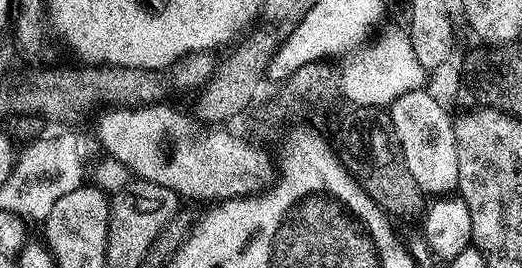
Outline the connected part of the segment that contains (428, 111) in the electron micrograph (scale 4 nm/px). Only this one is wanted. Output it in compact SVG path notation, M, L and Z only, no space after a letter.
M423 90L406 91L387 107L387 122L415 184L429 196L443 196L456 191L459 180L459 156L454 119L450 111L438 105L438 97Z

